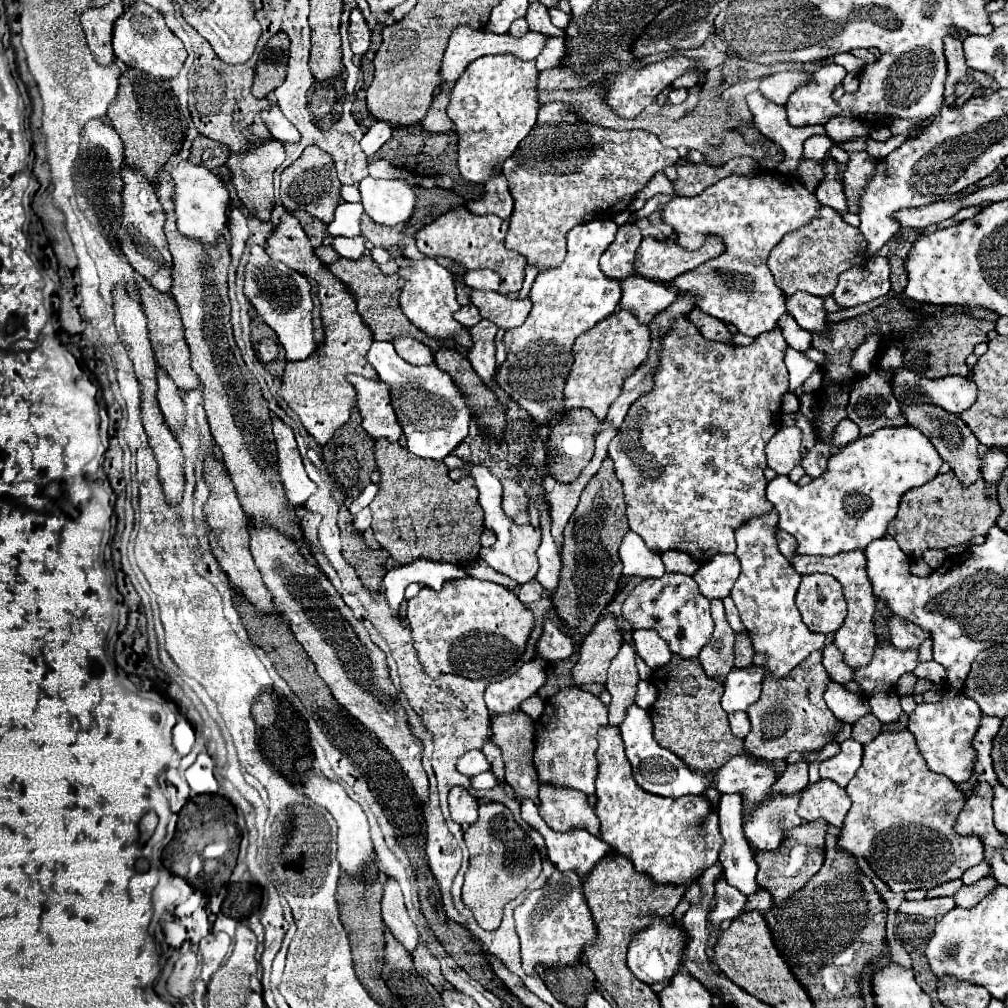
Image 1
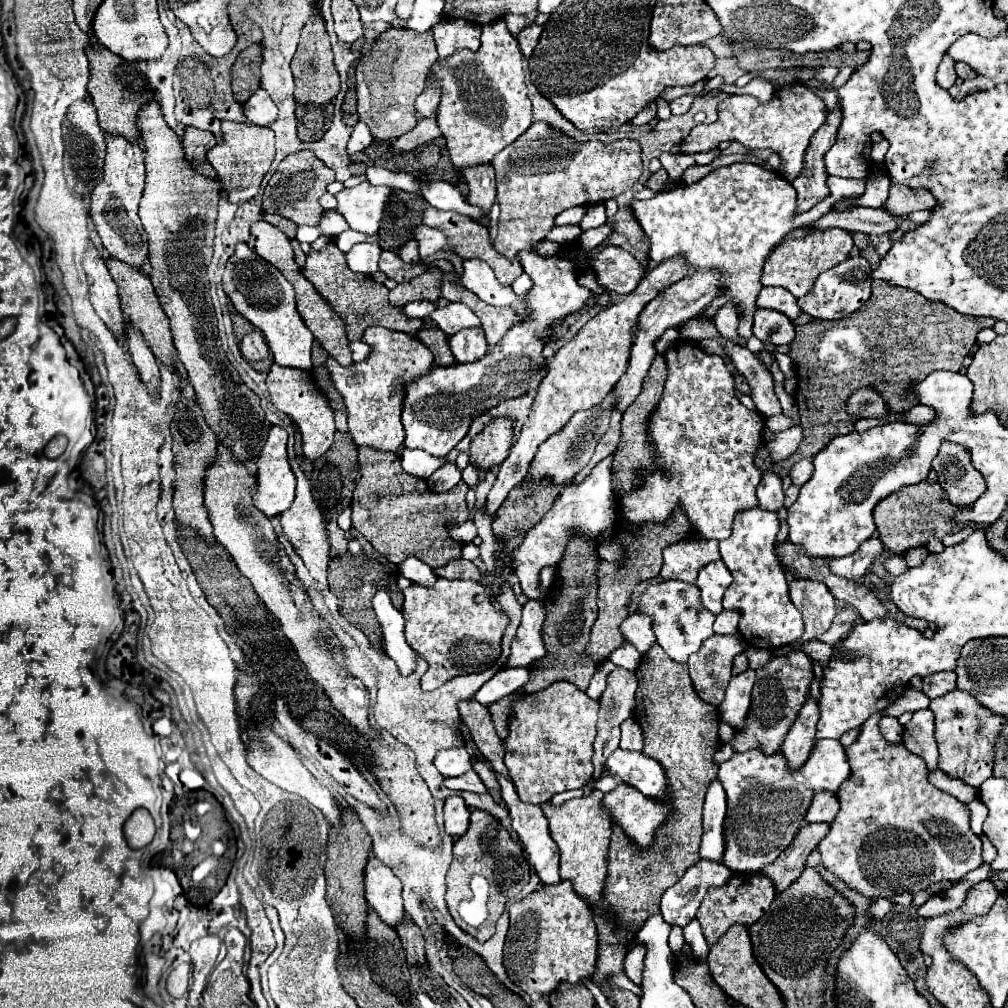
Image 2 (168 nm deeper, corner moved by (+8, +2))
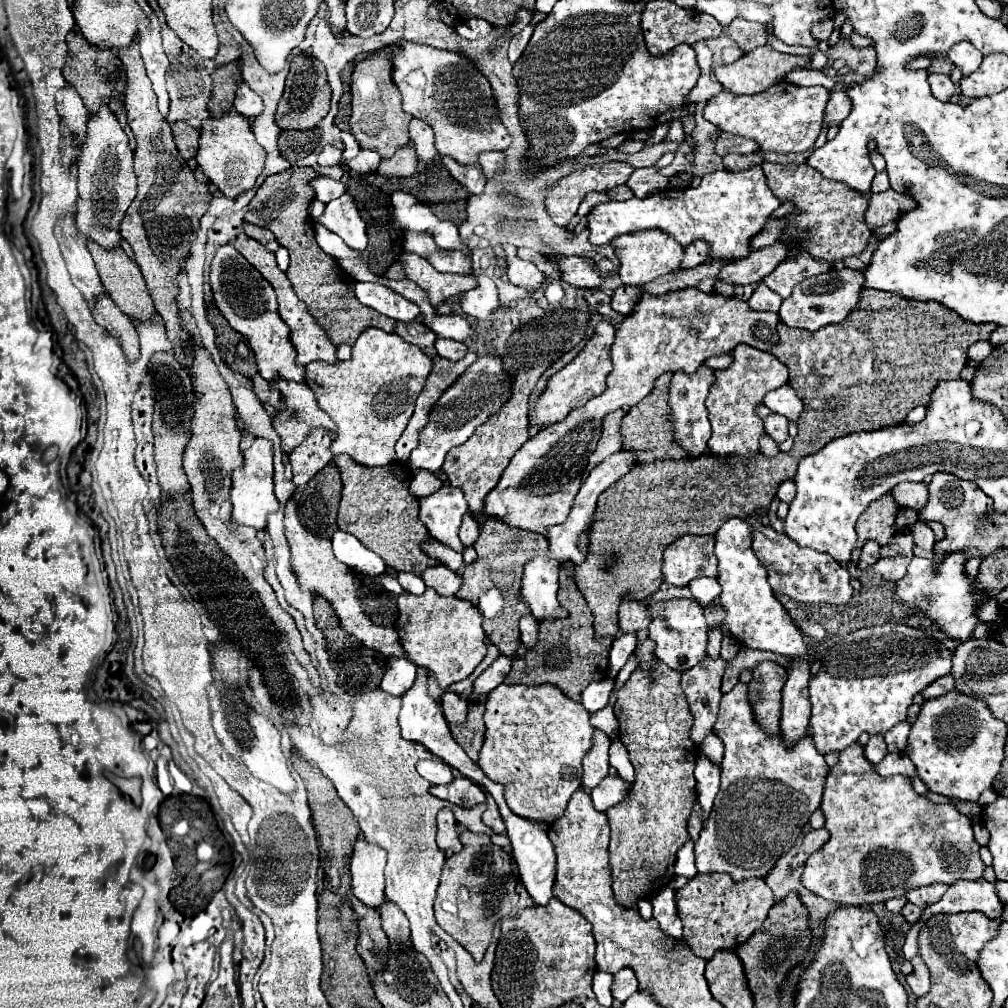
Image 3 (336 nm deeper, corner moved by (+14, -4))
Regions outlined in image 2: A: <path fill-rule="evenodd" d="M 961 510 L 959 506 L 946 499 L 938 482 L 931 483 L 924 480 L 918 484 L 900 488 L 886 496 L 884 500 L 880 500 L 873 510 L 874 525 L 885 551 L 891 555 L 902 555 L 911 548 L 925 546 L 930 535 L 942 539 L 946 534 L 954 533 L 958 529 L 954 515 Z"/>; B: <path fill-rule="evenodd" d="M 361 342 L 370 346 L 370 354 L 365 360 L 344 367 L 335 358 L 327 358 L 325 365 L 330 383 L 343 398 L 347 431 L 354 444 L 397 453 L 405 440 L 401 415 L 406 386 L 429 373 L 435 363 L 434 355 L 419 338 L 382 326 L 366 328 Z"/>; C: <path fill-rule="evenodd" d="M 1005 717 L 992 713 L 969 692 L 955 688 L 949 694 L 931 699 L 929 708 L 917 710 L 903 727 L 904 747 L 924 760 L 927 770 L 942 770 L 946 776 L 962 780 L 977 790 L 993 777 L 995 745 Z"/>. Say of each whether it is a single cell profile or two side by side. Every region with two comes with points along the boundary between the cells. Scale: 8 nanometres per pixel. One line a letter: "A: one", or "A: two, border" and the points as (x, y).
A: one
B: one
C: two, border (929, 708), (934, 723), (933, 736), (938, 752), (937, 766)

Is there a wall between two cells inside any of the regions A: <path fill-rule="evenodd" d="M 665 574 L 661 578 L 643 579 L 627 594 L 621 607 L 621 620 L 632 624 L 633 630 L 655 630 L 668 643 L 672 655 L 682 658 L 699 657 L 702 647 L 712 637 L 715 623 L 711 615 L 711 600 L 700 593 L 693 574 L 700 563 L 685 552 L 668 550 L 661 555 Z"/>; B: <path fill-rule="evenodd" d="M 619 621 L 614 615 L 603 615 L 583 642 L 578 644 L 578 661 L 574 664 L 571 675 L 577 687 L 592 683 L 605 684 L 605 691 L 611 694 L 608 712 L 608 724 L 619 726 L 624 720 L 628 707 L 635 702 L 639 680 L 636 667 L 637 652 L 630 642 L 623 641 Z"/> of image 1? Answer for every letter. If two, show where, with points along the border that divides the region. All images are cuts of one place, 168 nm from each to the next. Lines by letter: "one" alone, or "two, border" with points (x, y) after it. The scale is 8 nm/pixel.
A: two, border (665, 572), (679, 572), (692, 576)
B: two, border (623, 641), (609, 663), (605, 683)

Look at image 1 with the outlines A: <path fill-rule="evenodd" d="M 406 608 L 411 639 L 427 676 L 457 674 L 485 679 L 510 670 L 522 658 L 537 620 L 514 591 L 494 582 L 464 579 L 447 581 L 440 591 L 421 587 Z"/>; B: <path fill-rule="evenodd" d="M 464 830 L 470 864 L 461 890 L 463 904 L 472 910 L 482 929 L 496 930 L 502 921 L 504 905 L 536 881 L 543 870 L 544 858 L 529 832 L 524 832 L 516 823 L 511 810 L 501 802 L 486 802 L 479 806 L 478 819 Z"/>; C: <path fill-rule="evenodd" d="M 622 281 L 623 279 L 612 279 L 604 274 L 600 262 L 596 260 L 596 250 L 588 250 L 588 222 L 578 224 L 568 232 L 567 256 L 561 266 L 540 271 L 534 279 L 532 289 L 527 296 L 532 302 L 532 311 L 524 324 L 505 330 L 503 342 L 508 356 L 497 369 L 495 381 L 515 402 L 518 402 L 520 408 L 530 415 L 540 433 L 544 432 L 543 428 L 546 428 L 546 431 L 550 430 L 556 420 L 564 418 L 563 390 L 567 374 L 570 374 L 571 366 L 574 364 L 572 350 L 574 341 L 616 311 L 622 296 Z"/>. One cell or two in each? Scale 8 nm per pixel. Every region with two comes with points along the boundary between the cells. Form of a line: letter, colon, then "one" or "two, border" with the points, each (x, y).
A: one
B: one
C: one

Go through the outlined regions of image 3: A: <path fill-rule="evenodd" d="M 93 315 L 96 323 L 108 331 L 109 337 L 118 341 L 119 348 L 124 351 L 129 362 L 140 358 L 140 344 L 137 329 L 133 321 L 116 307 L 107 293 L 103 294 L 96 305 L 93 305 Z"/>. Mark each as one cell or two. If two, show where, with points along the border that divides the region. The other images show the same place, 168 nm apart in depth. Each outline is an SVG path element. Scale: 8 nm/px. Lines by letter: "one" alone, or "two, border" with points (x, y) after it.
A: one

